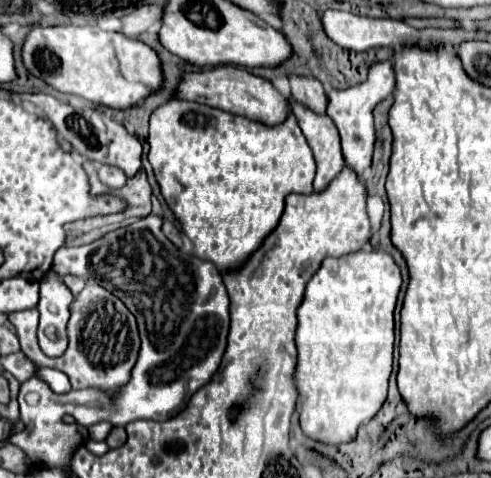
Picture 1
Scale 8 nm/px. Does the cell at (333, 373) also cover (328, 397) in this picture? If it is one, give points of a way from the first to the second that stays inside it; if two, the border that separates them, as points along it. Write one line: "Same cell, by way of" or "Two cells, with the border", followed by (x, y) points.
Same cell, by way of (328, 382)

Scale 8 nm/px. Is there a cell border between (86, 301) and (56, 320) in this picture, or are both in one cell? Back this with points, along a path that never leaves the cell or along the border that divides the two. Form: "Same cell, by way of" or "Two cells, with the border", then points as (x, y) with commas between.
Two cells, with the border (68, 346), (69, 339), (67, 336), (67, 322), (70, 318), (69, 308), (72, 304), (72, 301), (75, 299), (75, 296)

